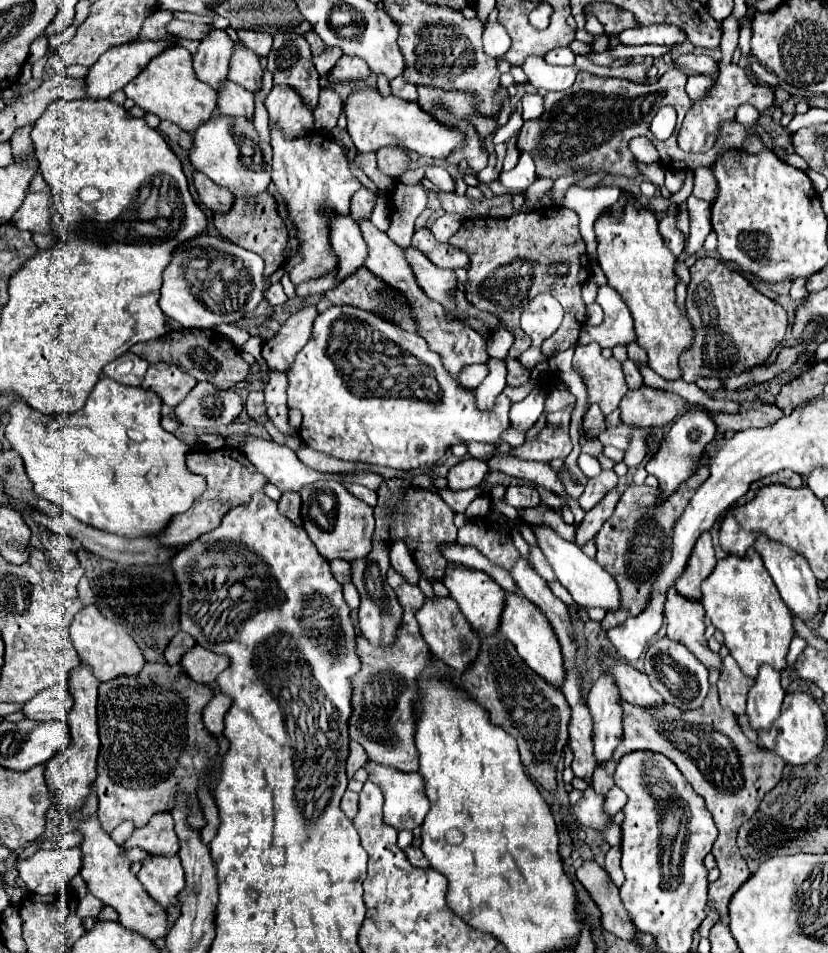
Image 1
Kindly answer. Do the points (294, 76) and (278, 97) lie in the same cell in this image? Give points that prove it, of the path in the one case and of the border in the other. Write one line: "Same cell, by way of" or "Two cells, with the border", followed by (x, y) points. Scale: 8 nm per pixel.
Two cells, with the border (274, 85), (288, 84), (292, 86), (299, 92), (303, 102), (313, 109)

